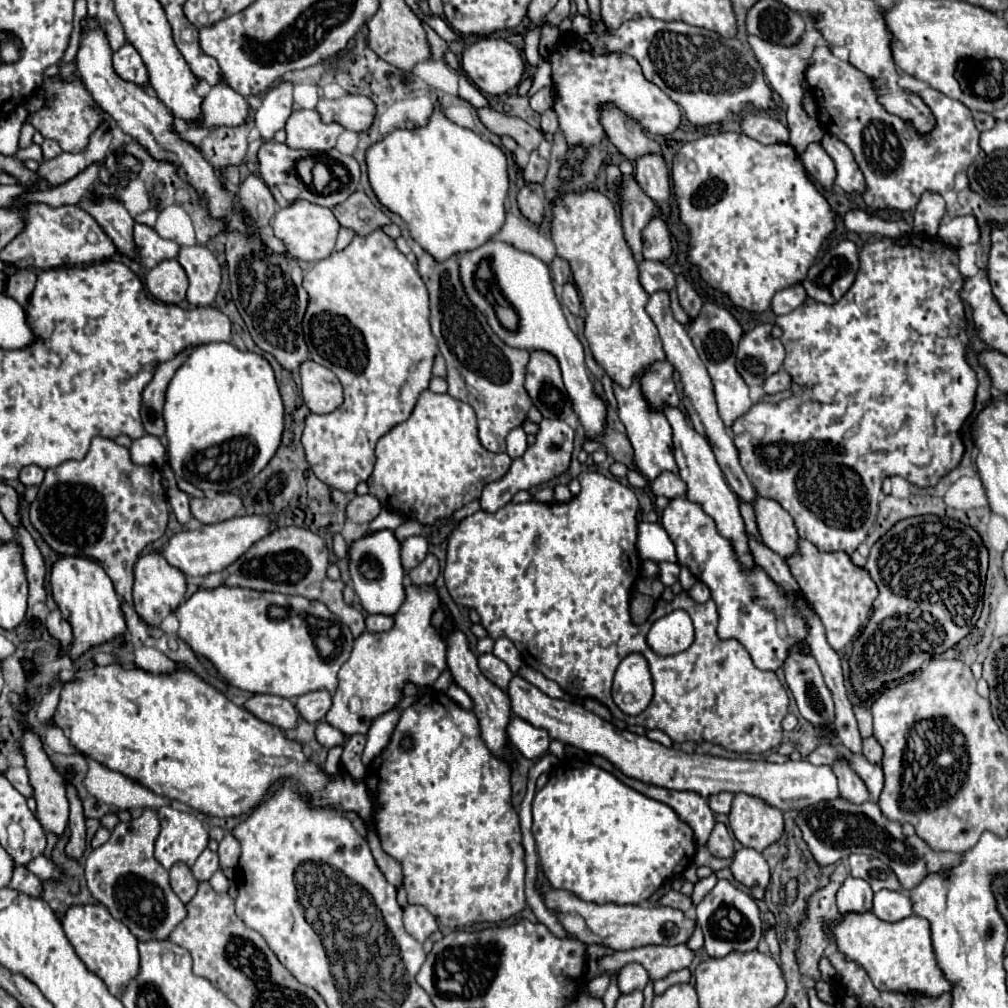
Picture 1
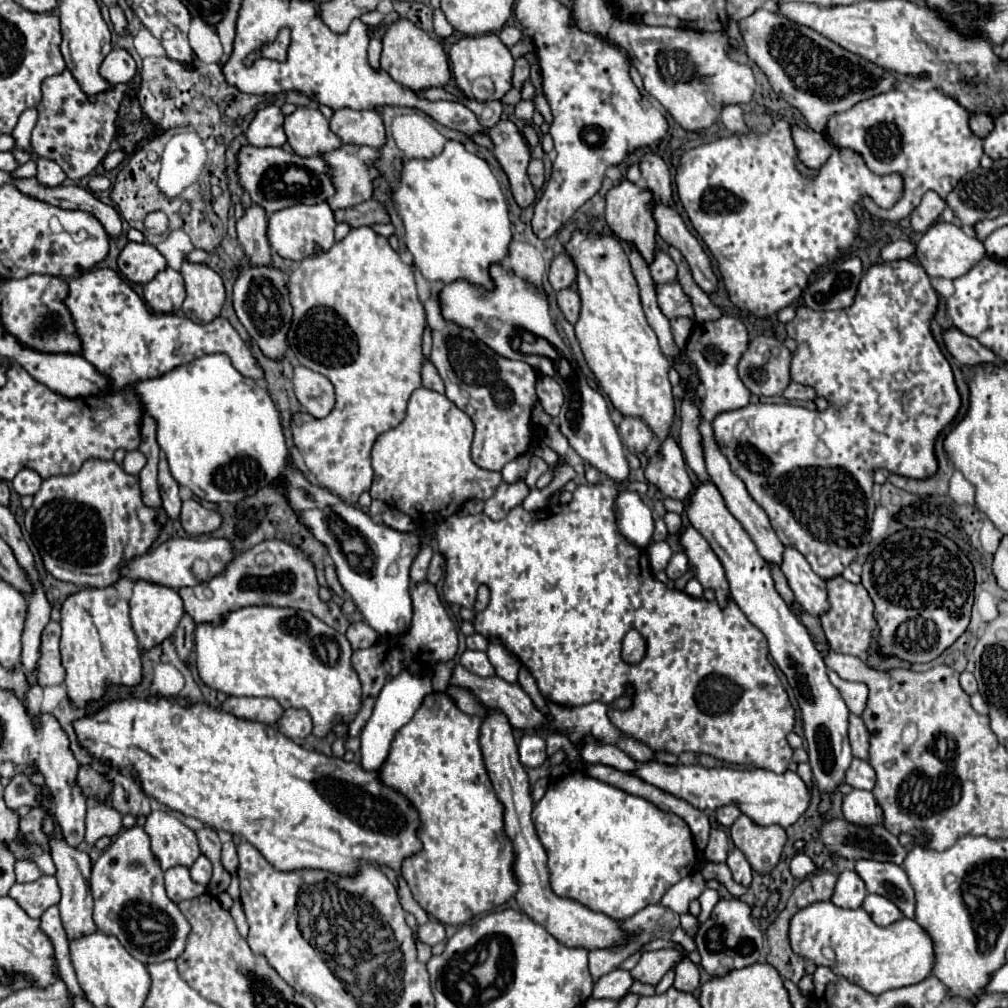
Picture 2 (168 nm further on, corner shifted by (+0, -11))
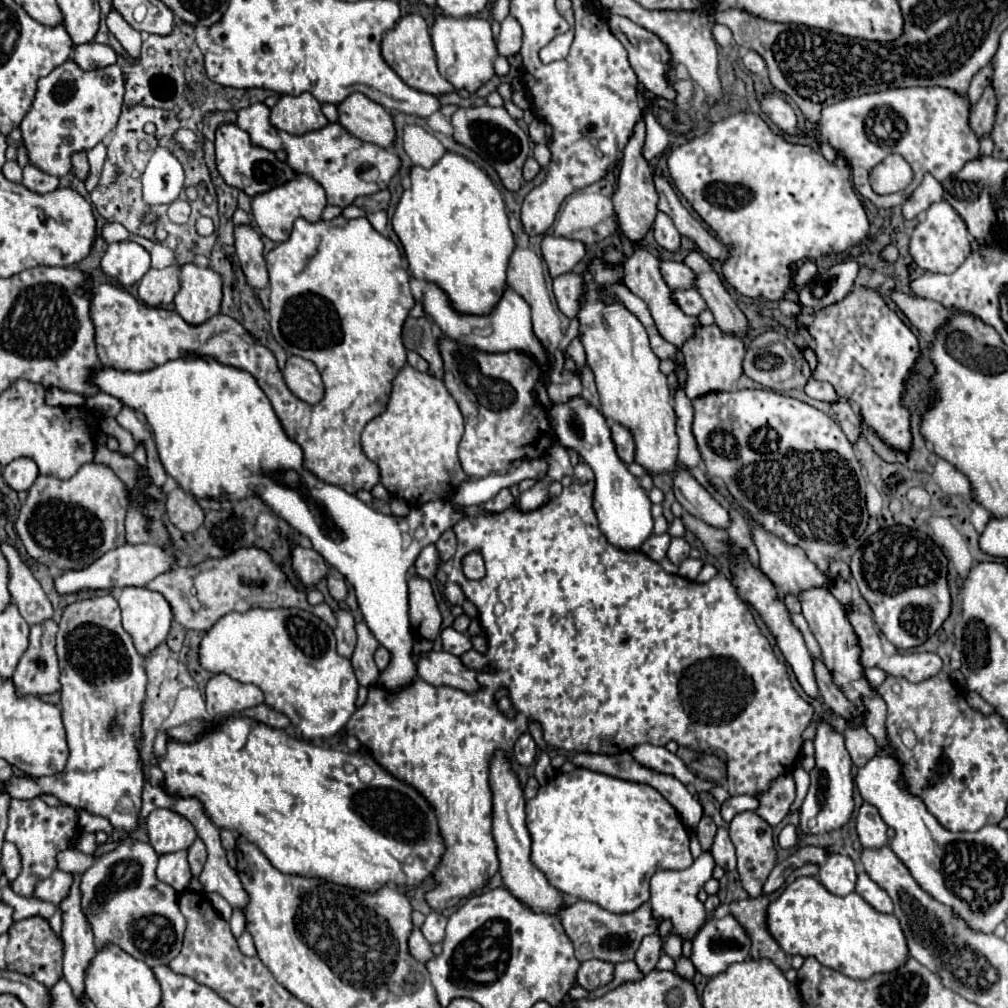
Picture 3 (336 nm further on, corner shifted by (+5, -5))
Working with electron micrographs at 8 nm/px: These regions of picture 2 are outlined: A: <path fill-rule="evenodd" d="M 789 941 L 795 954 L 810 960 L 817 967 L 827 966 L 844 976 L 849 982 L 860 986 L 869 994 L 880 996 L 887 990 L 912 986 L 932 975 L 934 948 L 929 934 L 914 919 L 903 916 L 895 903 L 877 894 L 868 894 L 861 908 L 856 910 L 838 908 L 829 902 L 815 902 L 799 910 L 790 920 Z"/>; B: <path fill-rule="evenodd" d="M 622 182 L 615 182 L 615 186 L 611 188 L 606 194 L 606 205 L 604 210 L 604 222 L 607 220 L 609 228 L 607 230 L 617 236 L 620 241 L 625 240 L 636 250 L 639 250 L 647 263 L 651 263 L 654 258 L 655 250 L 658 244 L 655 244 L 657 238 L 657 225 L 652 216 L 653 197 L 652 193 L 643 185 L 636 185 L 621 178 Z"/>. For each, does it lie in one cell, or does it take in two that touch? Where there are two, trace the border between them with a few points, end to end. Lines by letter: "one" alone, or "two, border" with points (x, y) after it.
A: two, border (861, 907), (881, 926), (889, 925), (903, 917)
B: one

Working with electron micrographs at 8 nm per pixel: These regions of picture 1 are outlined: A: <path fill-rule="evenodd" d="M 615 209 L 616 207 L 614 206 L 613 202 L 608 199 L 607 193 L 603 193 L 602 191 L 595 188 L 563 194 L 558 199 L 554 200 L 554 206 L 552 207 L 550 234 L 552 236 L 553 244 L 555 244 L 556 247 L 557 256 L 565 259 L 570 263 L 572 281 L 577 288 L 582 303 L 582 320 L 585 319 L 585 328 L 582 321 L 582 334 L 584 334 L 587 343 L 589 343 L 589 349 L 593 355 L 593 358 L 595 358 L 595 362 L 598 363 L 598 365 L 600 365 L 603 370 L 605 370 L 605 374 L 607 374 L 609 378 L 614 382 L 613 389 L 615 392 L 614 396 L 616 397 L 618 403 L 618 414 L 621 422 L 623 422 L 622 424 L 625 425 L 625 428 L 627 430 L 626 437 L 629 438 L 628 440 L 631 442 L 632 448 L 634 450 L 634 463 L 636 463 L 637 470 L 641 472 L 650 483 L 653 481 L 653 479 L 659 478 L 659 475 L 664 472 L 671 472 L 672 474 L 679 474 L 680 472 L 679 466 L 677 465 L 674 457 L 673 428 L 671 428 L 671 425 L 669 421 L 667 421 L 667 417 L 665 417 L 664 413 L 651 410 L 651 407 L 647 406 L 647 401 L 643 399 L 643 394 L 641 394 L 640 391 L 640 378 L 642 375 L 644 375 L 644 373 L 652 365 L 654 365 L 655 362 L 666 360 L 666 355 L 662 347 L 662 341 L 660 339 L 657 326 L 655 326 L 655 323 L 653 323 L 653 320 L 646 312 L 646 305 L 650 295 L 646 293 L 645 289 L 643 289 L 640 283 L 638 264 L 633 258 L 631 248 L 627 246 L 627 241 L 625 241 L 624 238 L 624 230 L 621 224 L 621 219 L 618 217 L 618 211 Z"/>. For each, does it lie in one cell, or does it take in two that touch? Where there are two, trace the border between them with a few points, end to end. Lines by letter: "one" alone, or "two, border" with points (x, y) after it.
A: two, border (639, 378), (637, 376), (626, 388), (619, 384), (614, 384)

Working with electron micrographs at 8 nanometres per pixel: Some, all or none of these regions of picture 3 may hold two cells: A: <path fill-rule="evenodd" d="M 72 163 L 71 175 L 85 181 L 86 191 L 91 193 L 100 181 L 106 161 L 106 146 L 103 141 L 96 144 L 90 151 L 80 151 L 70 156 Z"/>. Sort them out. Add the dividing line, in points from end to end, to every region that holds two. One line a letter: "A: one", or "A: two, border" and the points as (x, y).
A: two, border (87, 151), (86, 157), (89, 164), (89, 174), (85, 181)

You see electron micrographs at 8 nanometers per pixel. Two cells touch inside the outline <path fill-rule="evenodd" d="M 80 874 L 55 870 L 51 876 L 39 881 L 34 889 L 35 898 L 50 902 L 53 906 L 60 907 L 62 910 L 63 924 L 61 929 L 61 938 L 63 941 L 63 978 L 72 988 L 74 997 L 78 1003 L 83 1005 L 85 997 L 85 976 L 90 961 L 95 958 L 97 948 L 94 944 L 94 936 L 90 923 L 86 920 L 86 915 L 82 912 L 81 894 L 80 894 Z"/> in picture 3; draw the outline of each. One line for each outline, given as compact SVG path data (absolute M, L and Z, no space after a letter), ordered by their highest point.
M55 870L51 876L39 881L34 889L35 898L50 902L53 906L60 907L61 902L70 893L70 888L74 883L73 873Z
M80 874L74 875L74 883L70 888L70 893L66 899L61 902L63 924L61 929L61 938L63 941L63 978L72 988L74 997L78 999L78 1003L83 1005L83 997L85 997L85 976L86 970L90 965L90 961L95 958L97 948L94 944L94 936L90 923L86 920L86 915L82 912L81 894L80 894Z

